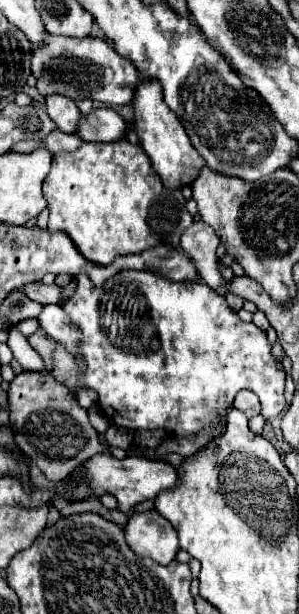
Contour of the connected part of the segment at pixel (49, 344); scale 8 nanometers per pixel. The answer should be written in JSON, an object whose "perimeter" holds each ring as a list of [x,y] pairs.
{"perimeter":[[[38,329],[34,335],[28,337],[28,343],[42,355],[44,363],[46,363],[46,371],[52,371],[54,365],[54,349],[56,349],[56,341],[44,333],[44,329]]]}

